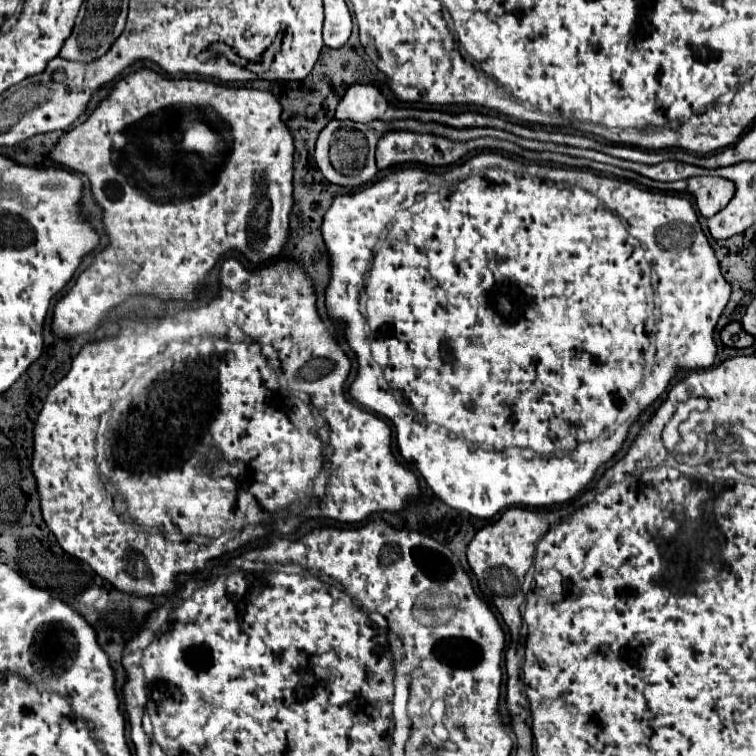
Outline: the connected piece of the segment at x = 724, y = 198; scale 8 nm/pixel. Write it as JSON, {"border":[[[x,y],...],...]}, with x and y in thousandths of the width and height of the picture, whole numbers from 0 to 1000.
{"border":[[[914,234],[914,258],[922,263],[922,276],[930,287],[943,287],[951,282],[972,258],[972,242],[956,234]]]}

